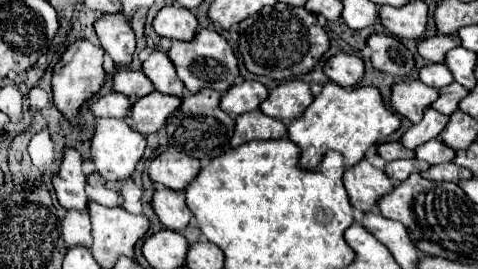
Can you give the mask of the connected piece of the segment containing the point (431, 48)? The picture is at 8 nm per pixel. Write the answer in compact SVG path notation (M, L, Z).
M437 33L433 37L417 41L417 51L425 61L443 63L445 53L449 49L453 49L453 47L459 47L459 45L461 45L461 39L457 35L441 35L441 33Z

